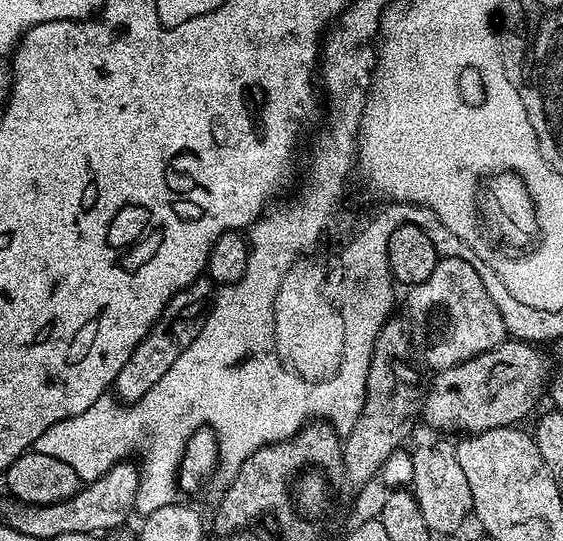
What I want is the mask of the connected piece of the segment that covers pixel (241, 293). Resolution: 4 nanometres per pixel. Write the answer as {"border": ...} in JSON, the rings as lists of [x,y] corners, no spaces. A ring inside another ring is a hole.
{"border":[[[334,22],[328,28],[322,42],[321,42],[321,89],[327,92],[327,101],[331,104],[331,114],[327,117],[327,130],[319,137],[319,142],[315,145],[315,150],[311,153],[311,166],[307,169],[307,186],[303,189],[303,194],[300,195],[296,201],[291,201],[288,205],[279,205],[274,209],[274,207],[268,208],[263,214],[263,218],[267,220],[267,231],[263,235],[258,235],[254,240],[254,245],[252,251],[248,255],[248,263],[245,267],[244,274],[241,275],[239,282],[232,285],[224,285],[214,294],[213,300],[210,302],[210,306],[207,310],[206,316],[203,318],[203,326],[200,329],[200,334],[193,339],[187,350],[181,351],[181,355],[177,356],[174,360],[173,365],[169,367],[169,371],[157,380],[155,386],[151,390],[146,391],[143,398],[141,398],[136,404],[123,404],[121,403],[119,397],[115,395],[105,395],[101,399],[97,399],[97,403],[93,403],[93,407],[89,407],[89,411],[81,411],[81,415],[73,415],[69,419],[65,419],[61,423],[53,423],[53,427],[49,427],[49,431],[45,431],[45,435],[41,435],[41,439],[37,439],[37,443],[33,446],[34,452],[40,453],[41,455],[54,455],[57,459],[61,459],[65,463],[69,463],[69,467],[75,469],[76,478],[80,482],[86,483],[89,481],[96,481],[101,475],[105,475],[107,471],[112,469],[115,464],[119,461],[128,460],[132,455],[130,453],[140,453],[143,456],[143,461],[139,465],[139,486],[137,487],[137,499],[135,500],[134,512],[139,515],[146,515],[157,511],[157,507],[165,507],[166,505],[172,504],[176,500],[175,491],[177,492],[177,478],[179,476],[179,465],[183,462],[183,452],[186,450],[187,441],[190,440],[191,436],[196,433],[197,430],[210,427],[218,442],[219,442],[219,459],[221,462],[221,473],[225,475],[224,478],[230,479],[235,476],[235,473],[241,467],[241,463],[245,463],[245,459],[249,459],[249,455],[253,455],[253,451],[257,451],[261,447],[266,445],[272,445],[275,441],[284,441],[286,437],[292,437],[299,429],[303,428],[304,425],[308,424],[312,420],[322,419],[335,426],[336,430],[346,431],[351,428],[352,423],[357,419],[357,415],[361,415],[361,407],[365,403],[365,391],[367,390],[367,372],[369,371],[369,359],[373,355],[373,343],[377,339],[377,335],[381,331],[381,327],[387,320],[392,316],[391,313],[391,296],[394,295],[396,286],[393,284],[393,278],[391,275],[391,268],[387,262],[387,243],[386,240],[377,239],[375,241],[357,241],[355,243],[343,243],[345,237],[351,237],[356,229],[351,225],[331,225],[331,205],[335,205],[335,197],[339,197],[339,177],[343,177],[343,169],[347,169],[347,157],[351,157],[351,129],[355,129],[355,117],[359,117],[359,81],[367,81],[367,73],[371,73],[371,57],[375,57],[375,45],[371,45],[371,37],[363,37],[363,41],[355,41],[355,37],[351,37],[351,41],[347,41],[347,37],[343,37],[343,25],[338,22]]]}

